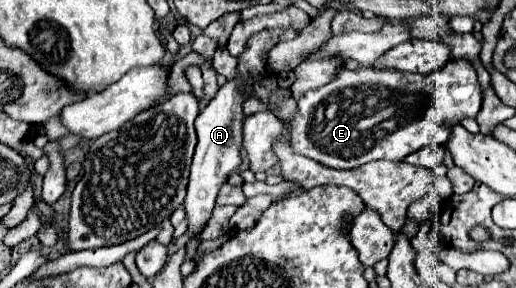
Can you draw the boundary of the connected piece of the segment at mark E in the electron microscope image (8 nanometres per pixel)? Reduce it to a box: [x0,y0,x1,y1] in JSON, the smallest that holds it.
[292,60,482,170]

